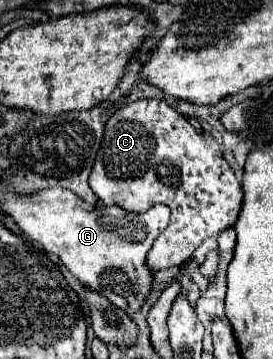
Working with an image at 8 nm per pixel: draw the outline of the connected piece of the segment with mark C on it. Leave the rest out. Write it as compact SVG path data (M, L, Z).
M137 100L109 118L89 186L105 206L119 206L133 214L147 212L157 202L171 208L167 230L147 254L151 274L181 266L205 238L231 228L243 198L233 168L223 160L217 142L199 134L165 100Z

